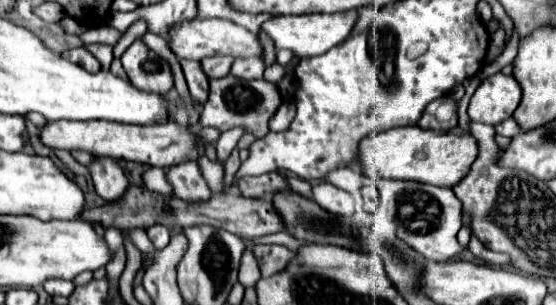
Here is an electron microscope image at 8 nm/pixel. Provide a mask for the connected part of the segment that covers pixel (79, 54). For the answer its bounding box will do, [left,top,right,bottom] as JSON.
[63,48,101,72]

